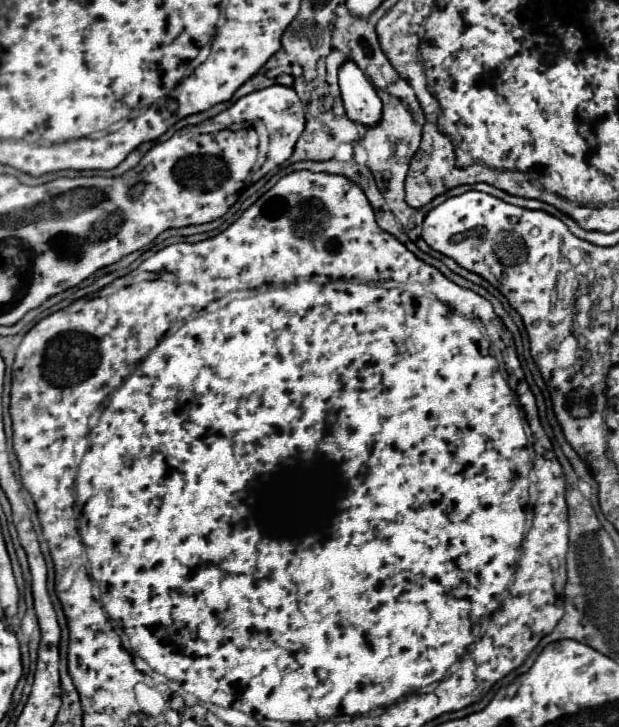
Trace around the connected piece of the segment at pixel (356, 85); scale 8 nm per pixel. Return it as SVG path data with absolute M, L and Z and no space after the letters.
M349 61L339 69L339 87L347 117L351 121L365 127L381 121L381 99L371 81L355 63Z

